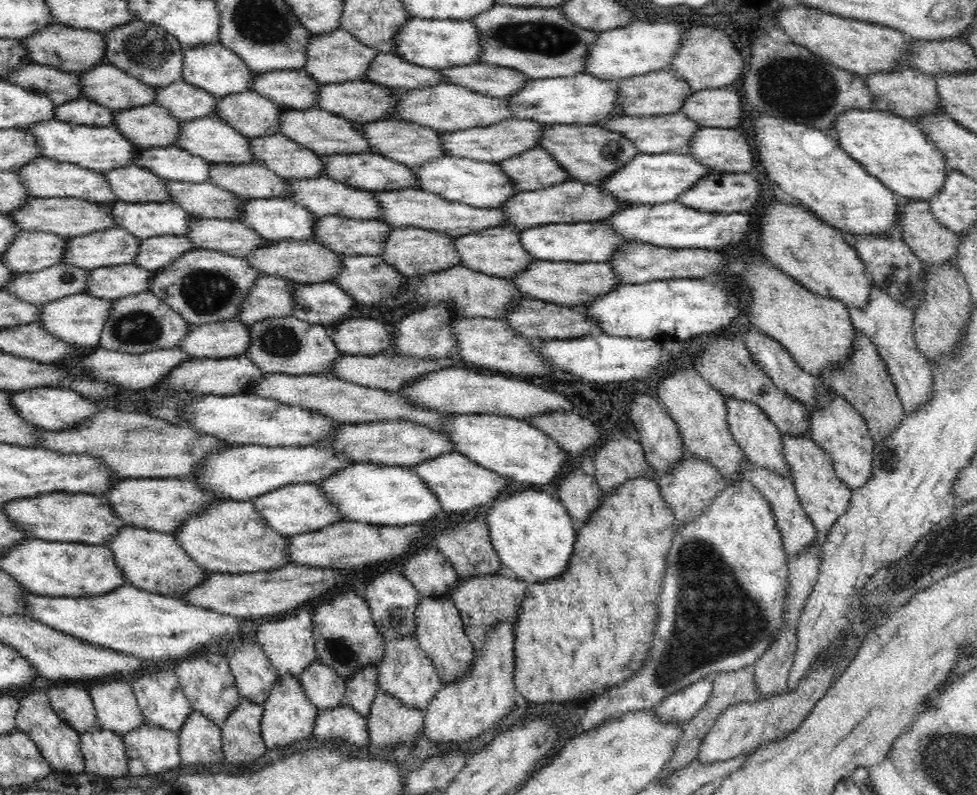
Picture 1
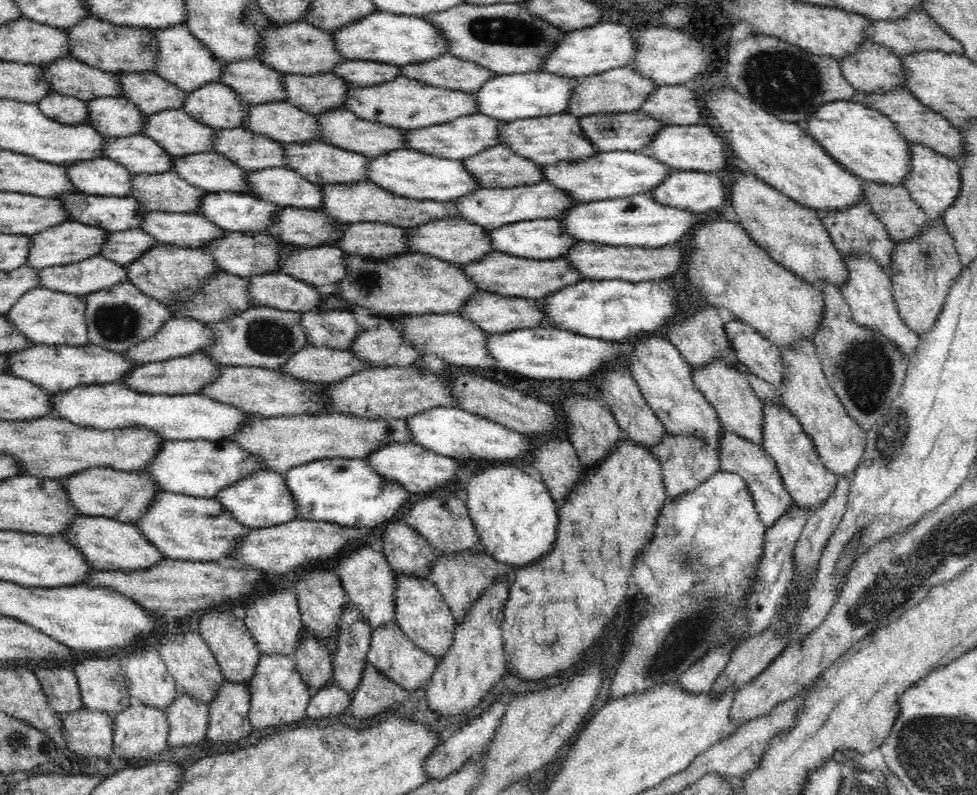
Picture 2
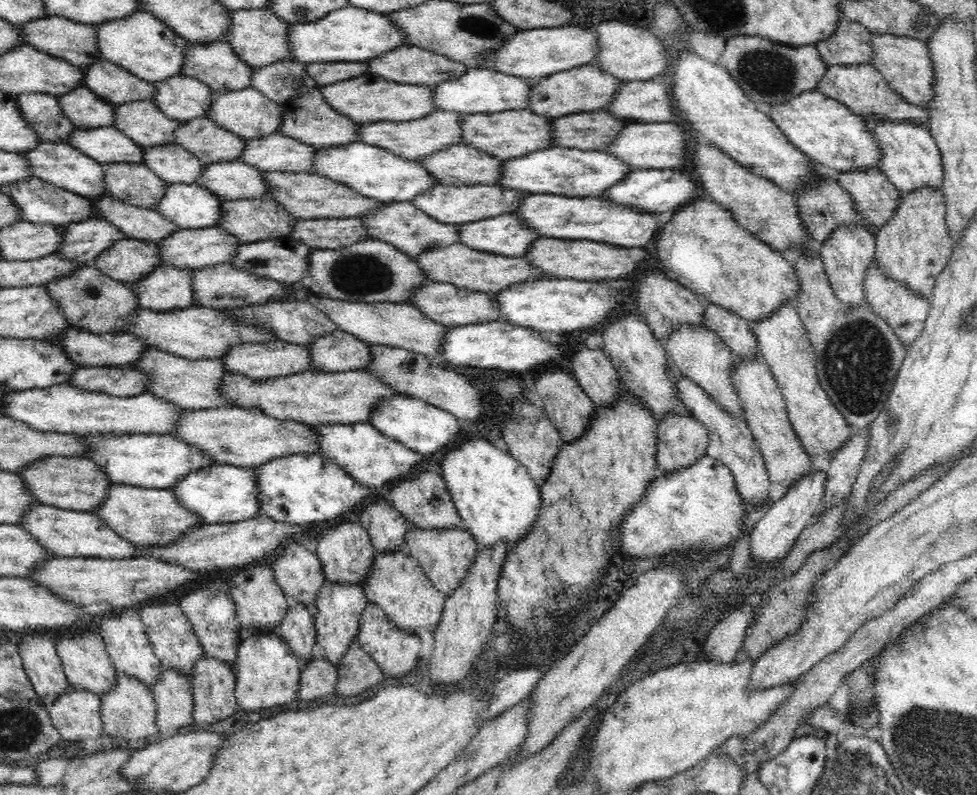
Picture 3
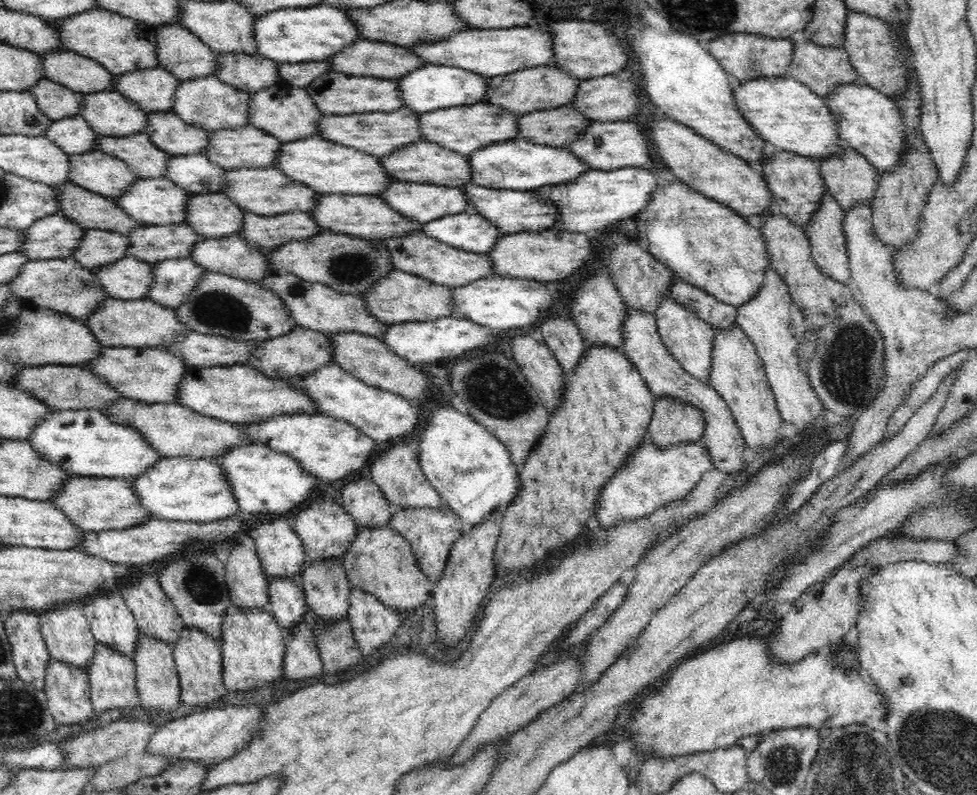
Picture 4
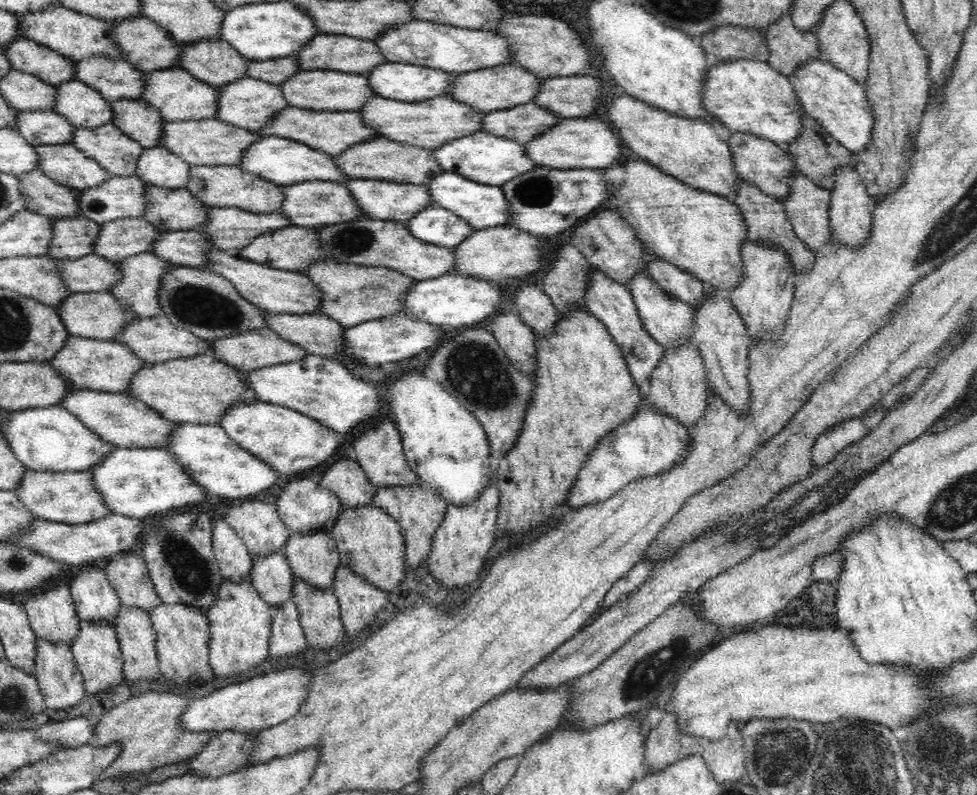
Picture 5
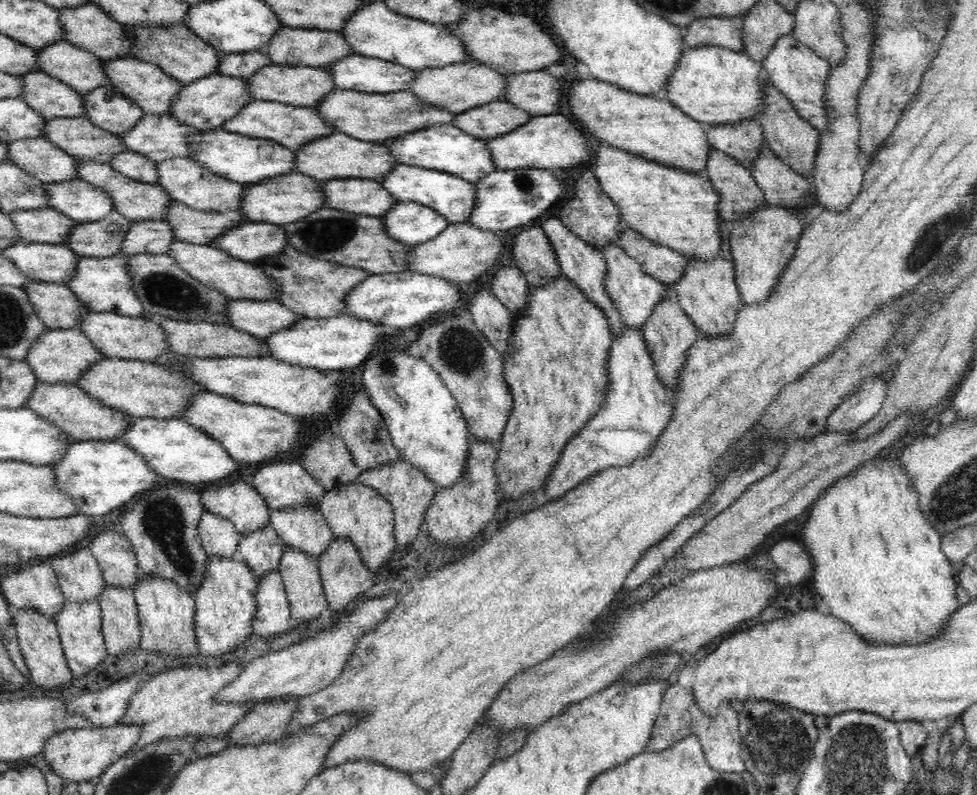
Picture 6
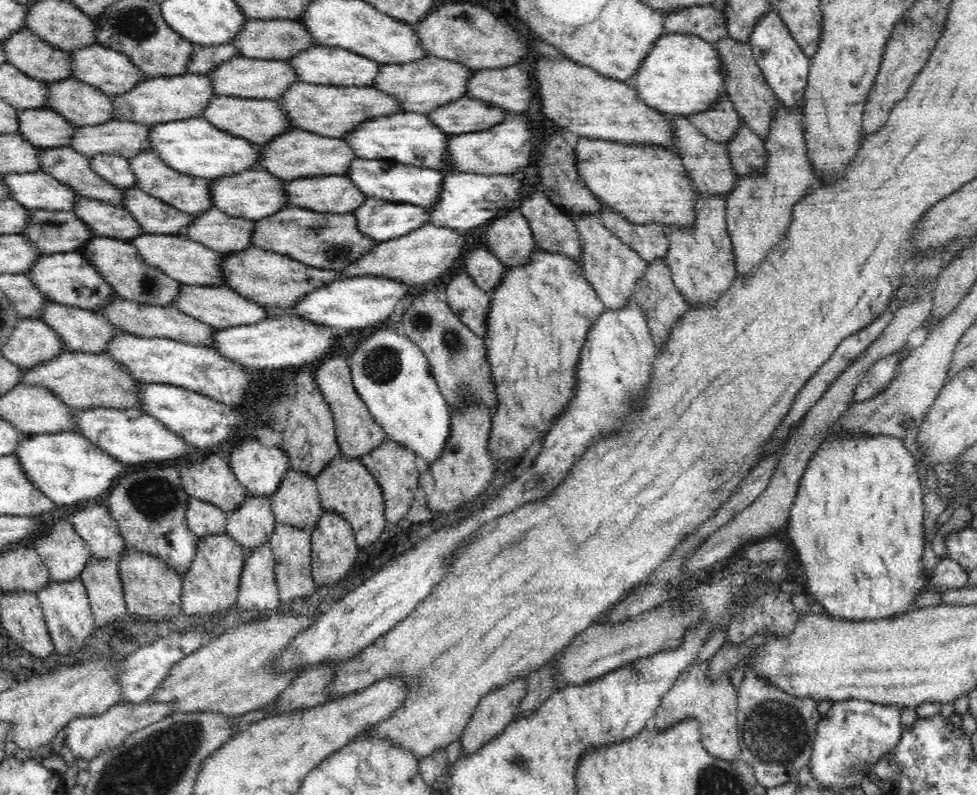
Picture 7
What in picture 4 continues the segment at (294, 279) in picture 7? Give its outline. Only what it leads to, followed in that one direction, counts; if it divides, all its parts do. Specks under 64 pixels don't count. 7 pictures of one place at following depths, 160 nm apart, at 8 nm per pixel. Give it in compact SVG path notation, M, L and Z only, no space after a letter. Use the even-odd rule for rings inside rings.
M394 269L372 289L359 294L367 309L386 323L427 321L453 316L451 288L431 280Z

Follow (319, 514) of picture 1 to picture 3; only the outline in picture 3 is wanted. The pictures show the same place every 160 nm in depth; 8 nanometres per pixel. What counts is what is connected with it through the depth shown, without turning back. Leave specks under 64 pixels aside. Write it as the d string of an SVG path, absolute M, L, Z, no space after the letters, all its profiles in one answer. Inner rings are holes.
M214 463L184 475L172 488L176 501L182 508L199 516L203 522L240 522L261 514L260 490L257 487L253 469L235 467L224 463Z

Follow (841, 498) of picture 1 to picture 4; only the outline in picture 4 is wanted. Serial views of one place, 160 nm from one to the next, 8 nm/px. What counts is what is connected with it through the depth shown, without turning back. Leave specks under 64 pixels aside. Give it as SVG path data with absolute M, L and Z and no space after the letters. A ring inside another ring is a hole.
M739 325L723 331L716 328L712 349L710 386L724 399L732 411L734 421L740 427L742 437L748 447L772 448L772 445L779 441L778 437L781 437L779 429L783 418L778 411L776 396L768 383L764 365L757 355L755 346Z

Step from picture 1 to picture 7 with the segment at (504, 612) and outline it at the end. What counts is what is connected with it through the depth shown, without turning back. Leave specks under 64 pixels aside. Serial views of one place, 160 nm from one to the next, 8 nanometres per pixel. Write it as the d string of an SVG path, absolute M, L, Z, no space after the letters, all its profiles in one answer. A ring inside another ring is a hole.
M386 436L384 444L380 444L360 459L381 487L384 494L384 505L386 505L385 517L388 524L398 524L404 518L404 515L410 512L410 506L416 500L417 490L420 487L419 476L421 474L418 466L416 466L416 453Z

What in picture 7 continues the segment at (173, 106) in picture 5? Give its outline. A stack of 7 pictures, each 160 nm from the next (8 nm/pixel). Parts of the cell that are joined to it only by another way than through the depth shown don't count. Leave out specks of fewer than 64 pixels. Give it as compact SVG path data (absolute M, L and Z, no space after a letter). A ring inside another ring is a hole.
M98 43L74 49L68 53L68 56L71 58L71 76L88 86L99 88L110 96L124 94L132 90L140 81L148 79L135 64L132 64L128 56Z

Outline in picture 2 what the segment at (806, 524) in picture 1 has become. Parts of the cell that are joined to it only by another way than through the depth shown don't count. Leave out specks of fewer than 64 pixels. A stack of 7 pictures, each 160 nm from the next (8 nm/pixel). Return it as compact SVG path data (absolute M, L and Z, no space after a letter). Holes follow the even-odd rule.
M724 427L724 438L720 440L720 469L740 475L747 484L756 504L756 511L764 526L772 526L786 511L792 510L794 500L784 486L781 474L777 469L775 460L763 448L750 440L727 431Z

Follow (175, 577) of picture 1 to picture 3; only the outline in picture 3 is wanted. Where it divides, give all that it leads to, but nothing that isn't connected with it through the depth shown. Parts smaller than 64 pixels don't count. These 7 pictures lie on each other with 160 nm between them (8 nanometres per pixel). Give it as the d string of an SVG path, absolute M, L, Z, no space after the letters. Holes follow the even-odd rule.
M36 504L25 511L19 525L35 536L48 552L56 557L96 557L98 559L123 559L139 556L139 547L118 536L92 511L63 510L54 506Z

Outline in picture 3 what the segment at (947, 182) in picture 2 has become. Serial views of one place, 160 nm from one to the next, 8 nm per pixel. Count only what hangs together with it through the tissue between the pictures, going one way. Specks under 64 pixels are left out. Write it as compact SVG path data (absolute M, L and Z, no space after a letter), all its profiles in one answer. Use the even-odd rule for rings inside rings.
M864 115L863 121L876 141L881 157L878 169L884 173L895 187L903 192L912 192L924 187L938 187L943 185L944 165L942 155L934 137L928 129L912 121L884 121L884 119L870 119Z

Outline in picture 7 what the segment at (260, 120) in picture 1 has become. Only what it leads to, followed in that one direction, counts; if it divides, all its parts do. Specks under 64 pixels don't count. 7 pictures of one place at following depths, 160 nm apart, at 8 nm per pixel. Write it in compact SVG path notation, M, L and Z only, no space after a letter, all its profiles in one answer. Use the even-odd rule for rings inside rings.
M20 30L1 41L4 58L26 76L46 83L71 76L68 52L48 44L30 30Z

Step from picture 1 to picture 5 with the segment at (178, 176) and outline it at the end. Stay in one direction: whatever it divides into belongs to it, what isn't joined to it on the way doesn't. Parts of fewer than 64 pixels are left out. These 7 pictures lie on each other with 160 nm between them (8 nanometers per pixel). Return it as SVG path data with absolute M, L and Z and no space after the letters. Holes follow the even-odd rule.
M18 111L12 128L30 144L62 145L71 143L75 127L54 111Z

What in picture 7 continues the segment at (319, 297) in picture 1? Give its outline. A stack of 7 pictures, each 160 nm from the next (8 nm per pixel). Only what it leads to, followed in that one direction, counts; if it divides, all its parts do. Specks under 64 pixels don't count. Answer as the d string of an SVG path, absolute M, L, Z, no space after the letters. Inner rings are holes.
M82 250L40 255L33 262L27 275L40 292L58 304L97 310L110 299L118 297L115 289L103 279L91 260L84 256Z

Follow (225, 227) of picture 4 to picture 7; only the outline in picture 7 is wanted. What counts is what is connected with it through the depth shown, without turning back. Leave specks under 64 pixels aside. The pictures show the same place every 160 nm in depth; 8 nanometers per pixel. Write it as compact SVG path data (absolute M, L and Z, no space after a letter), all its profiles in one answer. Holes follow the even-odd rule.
M70 147L40 148L39 170L73 188L78 195L123 206L123 189L100 178L92 169L92 158Z

